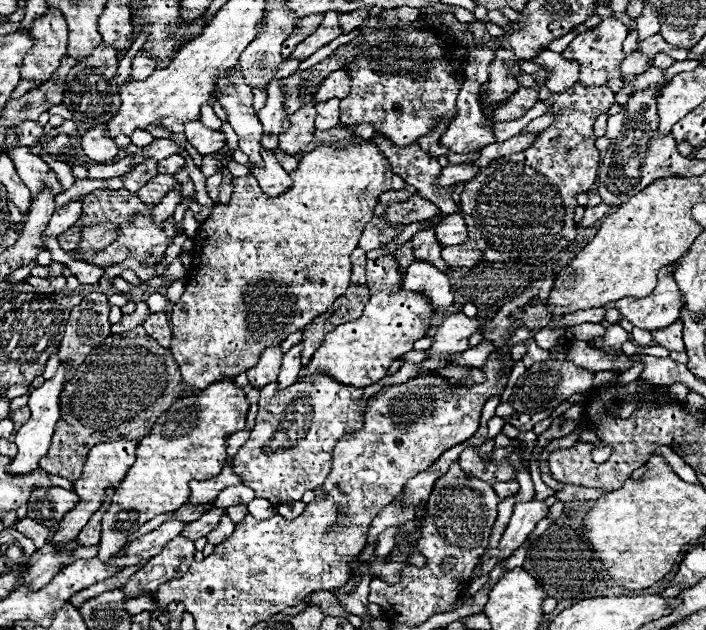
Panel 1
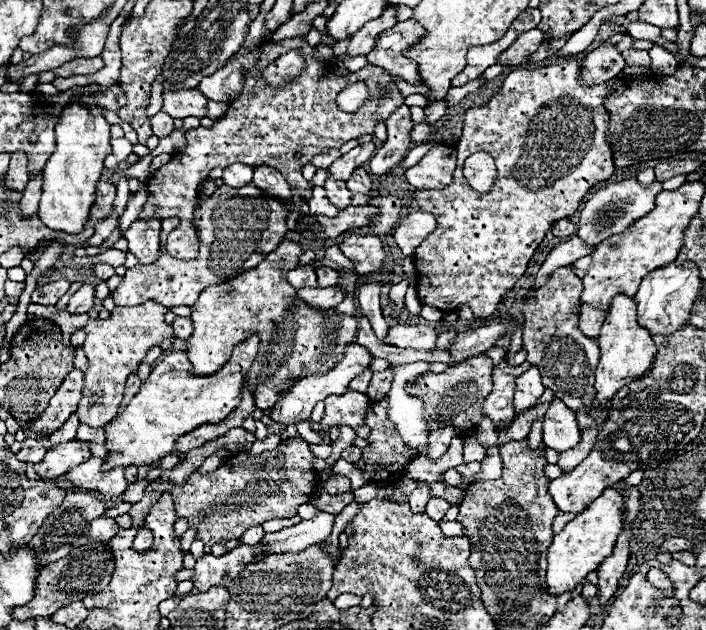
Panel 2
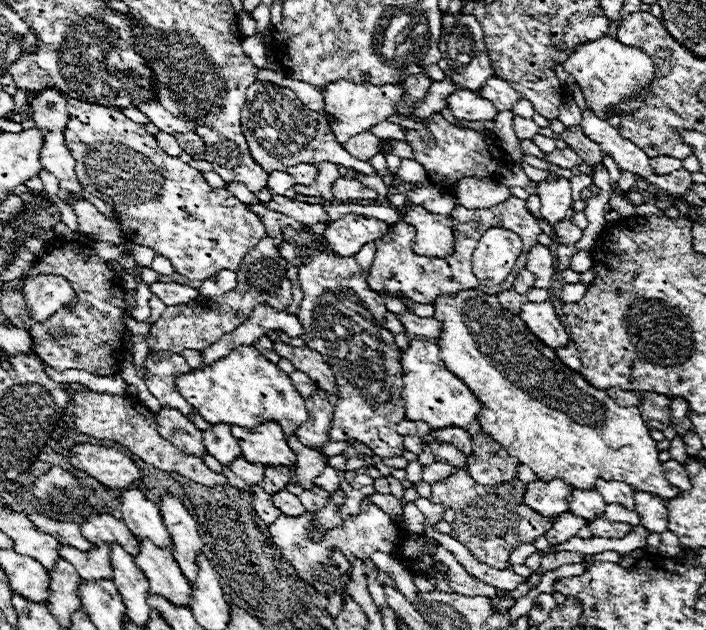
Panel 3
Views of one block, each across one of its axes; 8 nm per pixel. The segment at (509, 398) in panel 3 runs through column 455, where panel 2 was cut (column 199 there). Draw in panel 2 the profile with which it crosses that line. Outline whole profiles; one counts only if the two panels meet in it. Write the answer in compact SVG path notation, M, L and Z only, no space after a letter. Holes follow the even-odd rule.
M282 240L278 250L270 252L256 268L202 290L198 302L192 306L194 332L188 340L188 358L196 374L212 374L230 360L232 348L252 334L260 336L260 352L250 372L250 386L256 392L256 406L268 410L276 404L278 392L290 390L286 378L304 378L314 370L328 370L340 362L344 348L354 342L358 332L357 318L336 314L336 310L318 310L294 299L294 290L286 280L292 268L298 268L302 246L292 240ZM297 306L297 319L289 319L292 307Z

